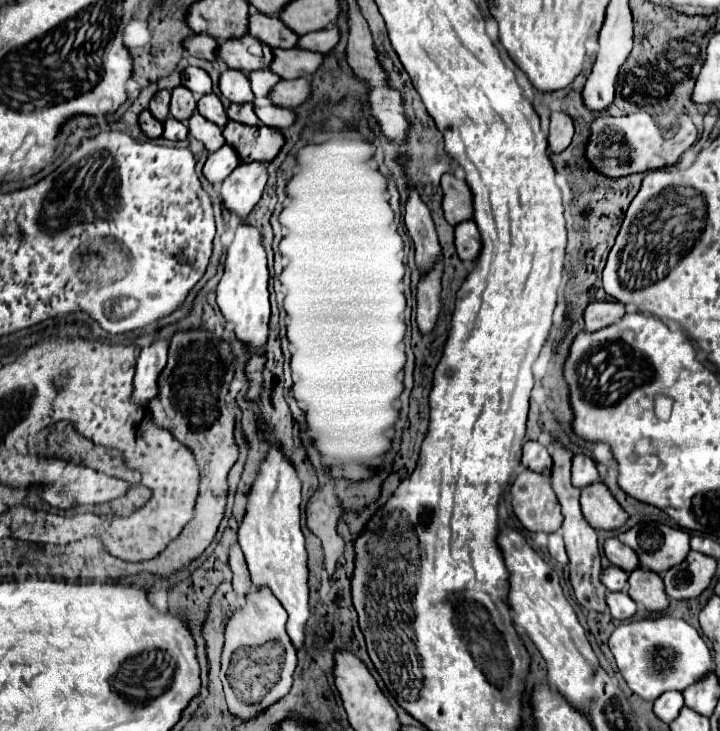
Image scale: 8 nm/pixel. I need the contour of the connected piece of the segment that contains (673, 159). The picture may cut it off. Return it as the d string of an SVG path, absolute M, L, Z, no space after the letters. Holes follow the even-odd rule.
M637 111L625 117L601 115L593 123L591 137L587 143L587 157L595 171L607 177L623 177L629 173L645 173L653 169L671 167L673 163L677 163L681 153L691 147L685 141L687 139L681 139L681 141L663 139L659 127L653 123L653 119L645 111ZM619 131L625 131L625 133L619 133Z

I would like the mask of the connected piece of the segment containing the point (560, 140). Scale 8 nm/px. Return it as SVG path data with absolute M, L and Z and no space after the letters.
M551 113L551 125L549 125L549 151L561 153L569 147L573 139L573 119L567 113Z

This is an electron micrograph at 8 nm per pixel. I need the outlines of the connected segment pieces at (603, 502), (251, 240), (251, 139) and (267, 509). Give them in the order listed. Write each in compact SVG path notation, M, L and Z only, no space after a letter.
M595 481L581 491L581 507L587 523L595 529L621 529L627 521L627 513L615 501L603 481Z
M239 223L235 241L227 249L225 259L225 275L221 277L217 285L217 305L227 321L235 325L235 337L249 349L249 359L245 363L245 375L249 381L249 389L245 399L259 403L261 397L261 375L265 369L265 343L269 335L269 291L267 291L267 255L261 245L261 233L255 227L245 227Z
M235 121L227 123L223 137L239 153L241 163L271 161L285 143L281 131L275 131L271 127L239 125Z
M257 419L261 439L267 443L267 455L259 463L259 471L247 493L247 507L237 529L239 545L245 553L251 581L255 587L269 587L271 593L289 613L287 635L295 647L303 645L305 621L309 619L309 587L307 587L307 551L305 537L299 525L301 481L295 467L285 457L281 443L273 435L273 425L267 419Z

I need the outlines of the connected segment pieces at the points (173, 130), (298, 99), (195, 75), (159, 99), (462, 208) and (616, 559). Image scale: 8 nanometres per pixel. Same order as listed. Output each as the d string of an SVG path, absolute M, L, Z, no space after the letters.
M167 117L167 121L163 123L163 137L165 139L171 139L171 141L183 141L183 139L187 139L187 135L189 135L189 131L187 131L187 127L181 123L181 121L177 121L175 117Z
M309 79L279 81L269 93L269 101L279 107L297 107L309 97Z
M187 67L181 73L181 85L197 95L211 93L211 77L207 75L207 71L203 71L199 67Z
M161 89L161 91L157 91L155 93L155 97L151 99L151 103L149 103L149 111L153 113L153 117L157 119L157 121L165 121L165 117L169 115L169 97L171 97L171 93L167 91L167 89Z
M451 173L443 175L441 179L443 187L443 211L449 225L457 227L463 221L469 221L473 217L473 193L465 179L459 179Z
M607 539L605 543L603 543L603 553L605 553L605 557L613 563L613 565L617 565L617 567L621 567L621 569L625 569L625 571L633 571L635 567L639 567L639 561L637 561L637 555L631 551L631 549L627 549L627 545L623 545L619 539Z

